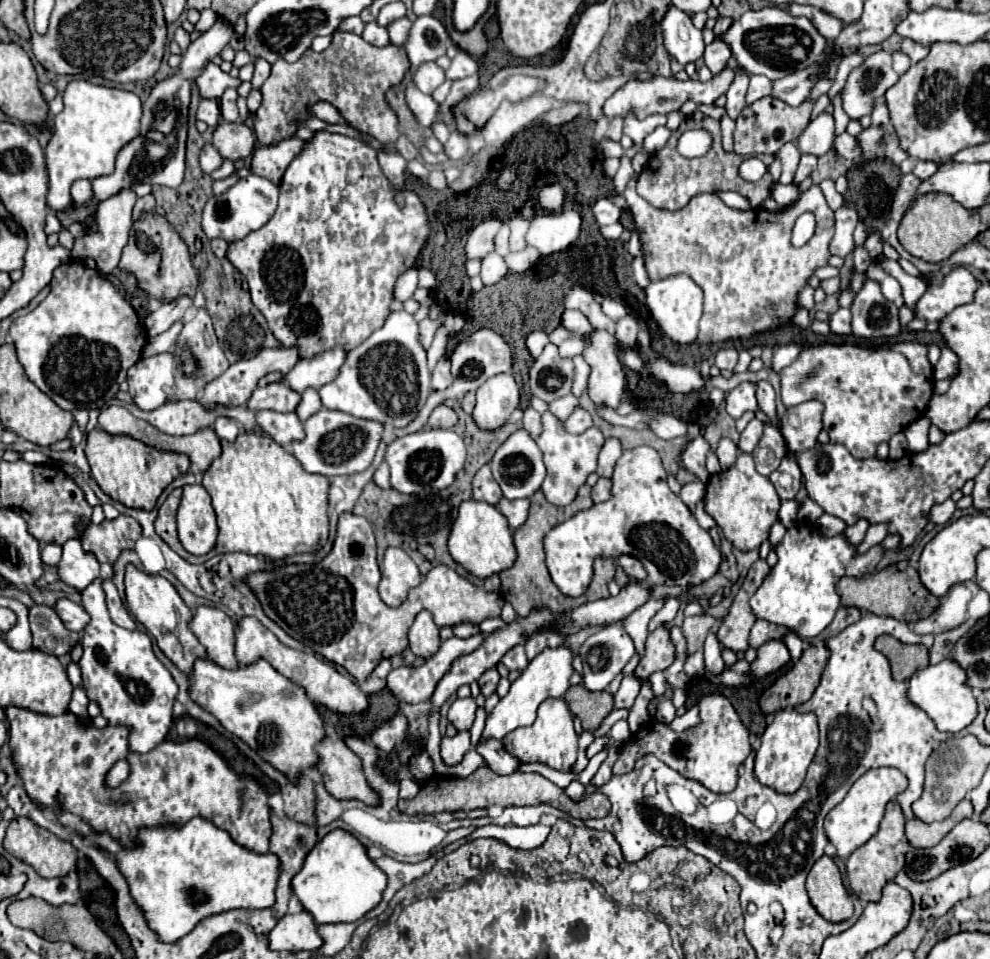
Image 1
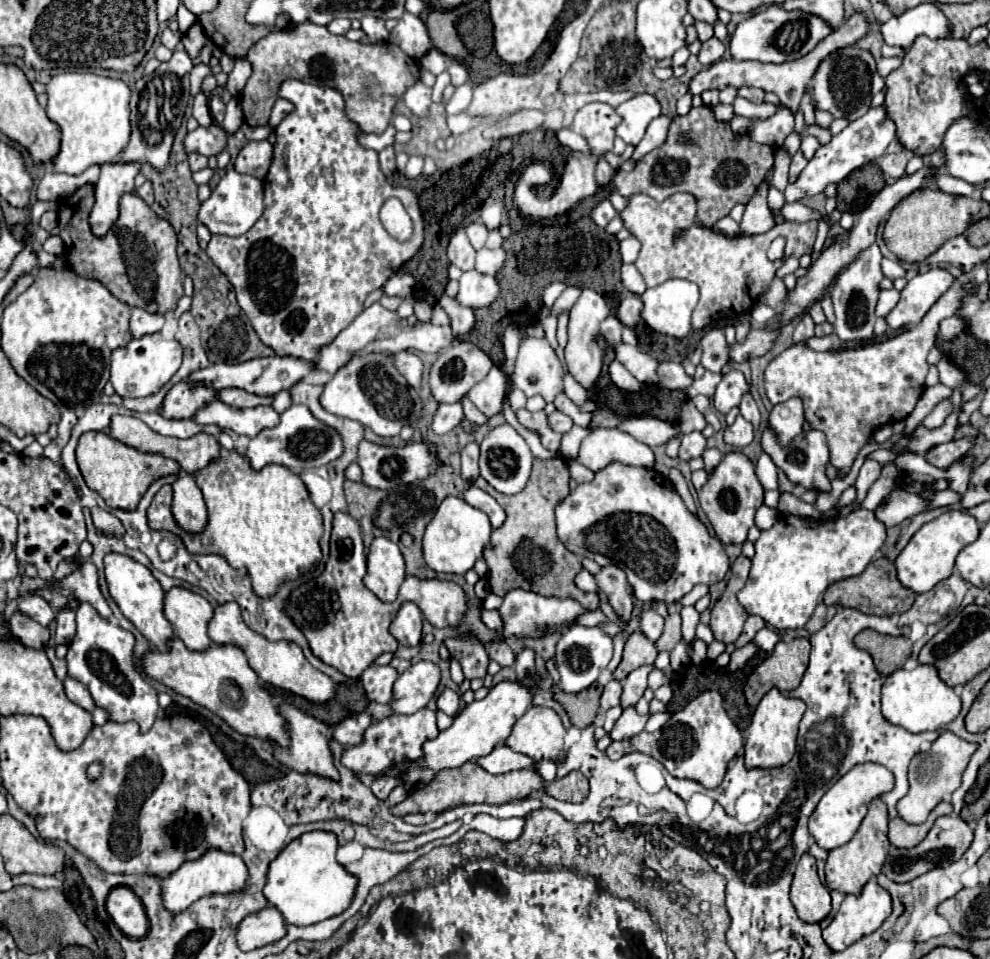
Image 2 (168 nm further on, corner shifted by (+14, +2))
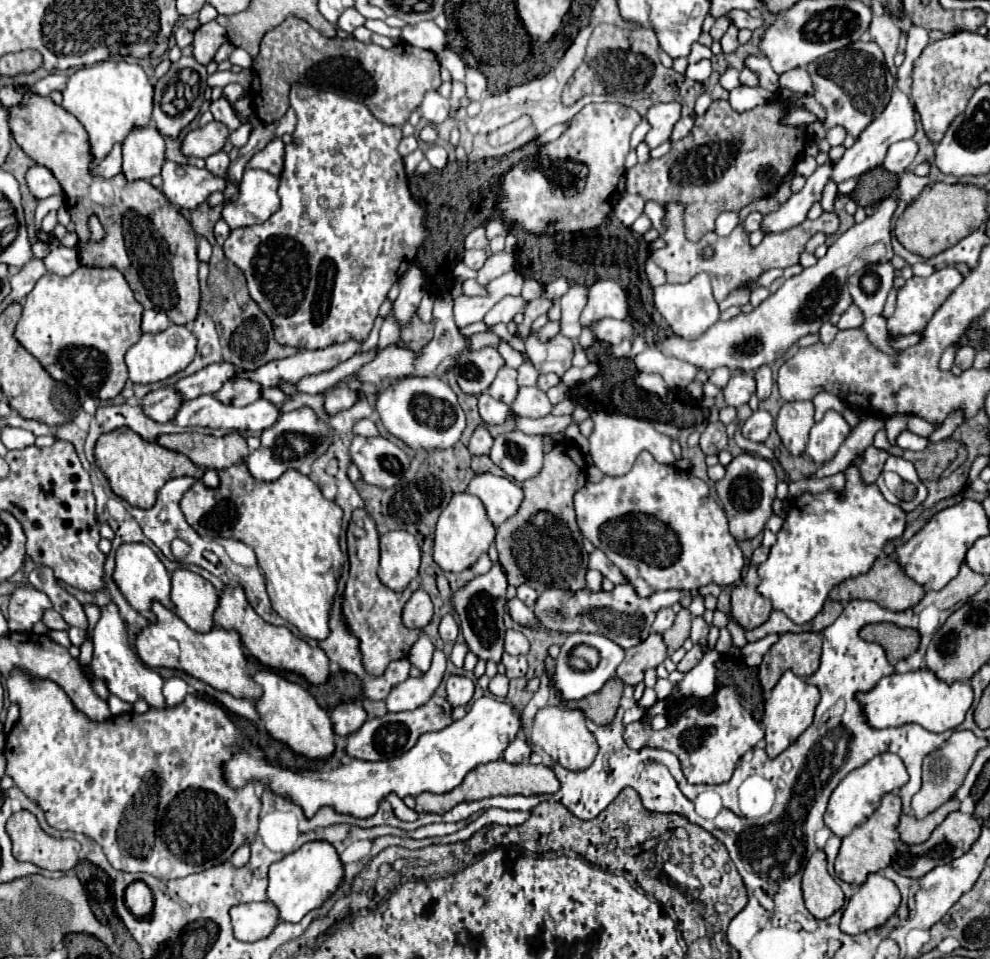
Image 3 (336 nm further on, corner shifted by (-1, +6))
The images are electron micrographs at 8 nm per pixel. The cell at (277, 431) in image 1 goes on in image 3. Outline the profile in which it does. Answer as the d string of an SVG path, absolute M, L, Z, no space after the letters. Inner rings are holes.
M201 395L197 399L191 399L191 401L183 401L181 407L177 409L175 417L171 419L173 425L181 425L181 427L193 427L193 425L199 425L199 427L221 427L221 429L239 429L239 431L263 431L267 429L271 423L275 423L279 417L279 409L265 401L265 399L257 399L255 403L251 405L245 405L245 407L235 407L235 405L223 405L219 403L215 397L211 395Z

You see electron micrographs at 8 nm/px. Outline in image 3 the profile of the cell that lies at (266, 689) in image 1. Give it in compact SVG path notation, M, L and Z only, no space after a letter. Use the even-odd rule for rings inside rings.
M153 601L151 611L155 621L149 621L135 637L135 649L143 663L149 667L183 669L185 673L205 681L219 691L227 691L233 697L257 699L261 695L259 685L251 679L251 671L247 669L247 659L243 655L243 645L237 631L227 631L223 627L213 627L207 633L193 631L181 617L163 607L159 601Z

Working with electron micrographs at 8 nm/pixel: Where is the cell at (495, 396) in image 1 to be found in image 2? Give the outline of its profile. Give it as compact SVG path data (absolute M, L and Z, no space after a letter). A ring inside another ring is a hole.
M492 367L490 373L480 383L476 383L468 393L470 401L486 417L492 417L498 411L502 411L504 395L506 395L506 377L504 377L500 367Z

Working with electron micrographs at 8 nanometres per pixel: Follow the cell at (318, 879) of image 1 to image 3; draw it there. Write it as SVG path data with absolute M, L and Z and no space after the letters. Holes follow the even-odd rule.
M313 841L299 847L295 853L285 855L281 861L269 867L269 887L267 899L279 909L279 921L297 923L311 909L323 905L323 901L339 887L343 879L343 865L339 861L333 845L325 841Z

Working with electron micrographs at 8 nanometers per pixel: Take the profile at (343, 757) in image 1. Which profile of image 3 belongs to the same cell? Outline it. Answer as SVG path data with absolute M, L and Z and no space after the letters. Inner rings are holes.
M261 669L253 673L253 681L261 687L261 697L253 699L255 709L261 717L261 723L265 729L285 745L289 745L293 751L311 757L311 759L323 759L329 757L335 751L335 733L331 727L329 715L317 705L313 695L303 689L299 683L291 683L279 673L273 673L269 669Z

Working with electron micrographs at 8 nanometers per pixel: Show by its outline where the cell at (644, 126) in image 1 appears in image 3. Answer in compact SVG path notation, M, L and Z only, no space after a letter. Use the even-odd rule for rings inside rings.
M655 103L645 117L651 123L651 131L647 133L645 143L655 149L671 137L675 123L681 119L681 107L677 103Z

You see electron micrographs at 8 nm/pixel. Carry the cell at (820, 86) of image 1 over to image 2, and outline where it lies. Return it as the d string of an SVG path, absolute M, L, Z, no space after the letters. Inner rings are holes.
M766 93L764 101L776 105L778 111L772 117L756 123L752 139L756 143L766 143L766 145L772 145L772 147L780 147L784 143L784 139L794 131L794 113L774 93Z

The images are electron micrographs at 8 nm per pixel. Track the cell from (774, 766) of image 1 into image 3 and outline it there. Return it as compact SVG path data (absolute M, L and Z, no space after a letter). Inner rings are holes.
M785 671L781 675L779 683L773 687L771 697L765 703L765 715L763 715L769 757L783 753L811 725L817 703L819 703L819 689L815 685L809 685L805 679L797 677L793 671Z

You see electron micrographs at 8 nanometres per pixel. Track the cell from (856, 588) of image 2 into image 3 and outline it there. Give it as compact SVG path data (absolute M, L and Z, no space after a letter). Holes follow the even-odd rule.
M881 555L867 573L857 575L857 577L847 579L837 585L837 599L841 603L851 601L851 599L869 599L869 601L879 603L885 609L891 609L891 611L911 609L923 599L923 595L925 595L923 587L919 583L915 583L911 577L907 577L905 571L899 567L899 563L887 555Z

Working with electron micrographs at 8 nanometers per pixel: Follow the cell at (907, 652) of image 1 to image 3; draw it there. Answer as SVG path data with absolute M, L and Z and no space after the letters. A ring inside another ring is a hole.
M873 623L865 625L859 635L865 641L875 641L879 643L891 665L897 665L901 659L909 657L911 653L917 651L919 647L919 633L917 629L901 629L893 623Z

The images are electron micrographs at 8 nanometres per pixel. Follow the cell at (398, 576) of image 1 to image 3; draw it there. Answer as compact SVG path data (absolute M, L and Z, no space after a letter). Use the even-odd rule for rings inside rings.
M389 531L381 535L379 579L393 591L403 591L417 577L421 549L407 531Z

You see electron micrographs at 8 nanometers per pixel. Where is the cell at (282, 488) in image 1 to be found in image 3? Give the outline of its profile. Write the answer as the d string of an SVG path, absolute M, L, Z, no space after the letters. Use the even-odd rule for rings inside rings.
M245 463L233 465L229 469L219 471L221 485L217 489L209 487L195 487L187 491L189 497L195 495L197 503L187 503L187 495L183 497L183 513L187 515L187 521L199 535L211 537L211 539L237 539L245 545L249 545L259 561L259 567L263 569L267 577L267 593L271 599L273 609L291 625L295 625L301 635L323 641L329 637L329 615L333 611L335 591L337 591L337 579L341 575L343 567L343 553L339 549L339 533L341 533L341 517L343 511L335 501L329 501L321 495L321 489L299 471L285 471L281 479L275 483L259 483L247 475Z

